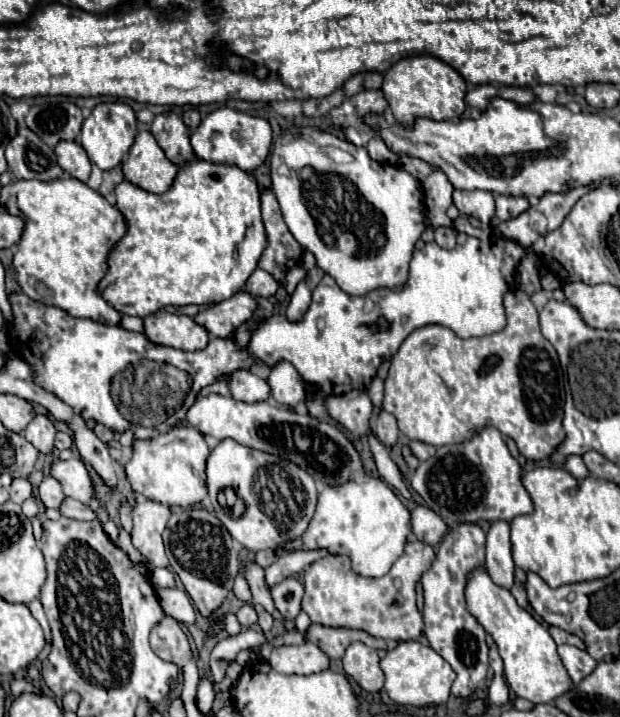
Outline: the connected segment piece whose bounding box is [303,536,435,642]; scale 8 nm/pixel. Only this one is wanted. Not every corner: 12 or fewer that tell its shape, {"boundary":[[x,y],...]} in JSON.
{"boundary":[[409,536],[381,578],[327,554],[303,576],[315,624],[415,640],[415,586],[433,564]]}

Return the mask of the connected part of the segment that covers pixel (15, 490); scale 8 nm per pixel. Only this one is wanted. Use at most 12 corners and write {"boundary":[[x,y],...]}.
{"boundary":[[15,478],[11,484],[11,500],[23,504],[31,498],[33,486],[27,478]]}

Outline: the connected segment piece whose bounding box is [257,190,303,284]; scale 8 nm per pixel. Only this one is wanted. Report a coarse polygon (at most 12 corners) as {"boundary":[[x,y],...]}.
{"boundary":[[261,190],[267,246],[259,268],[279,284],[301,262],[303,248],[289,234],[277,198]]}

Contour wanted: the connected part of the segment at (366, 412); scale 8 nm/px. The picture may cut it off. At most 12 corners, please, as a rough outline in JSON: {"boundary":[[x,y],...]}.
{"boundary":[[363,390],[329,396],[329,416],[355,438],[369,432],[373,404]]}

